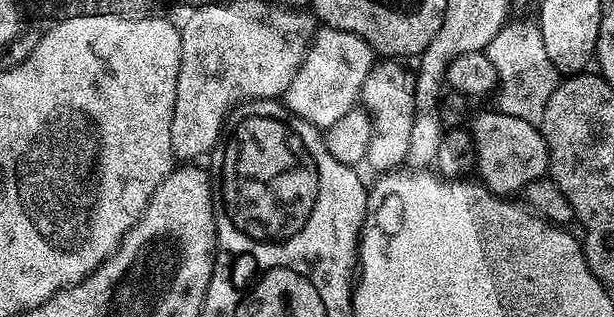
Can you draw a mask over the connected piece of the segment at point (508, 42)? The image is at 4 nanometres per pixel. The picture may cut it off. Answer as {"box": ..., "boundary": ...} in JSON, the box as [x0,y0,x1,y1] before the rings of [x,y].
{"box":[485,21,561,125],"boundary":[[[525,21],[521,26],[513,26],[503,34],[497,34],[485,49],[486,56],[495,66],[498,86],[496,107],[498,111],[525,122],[540,125],[547,101],[557,89],[561,76],[551,58],[547,55],[547,48],[541,42],[541,29],[534,23]]]}

